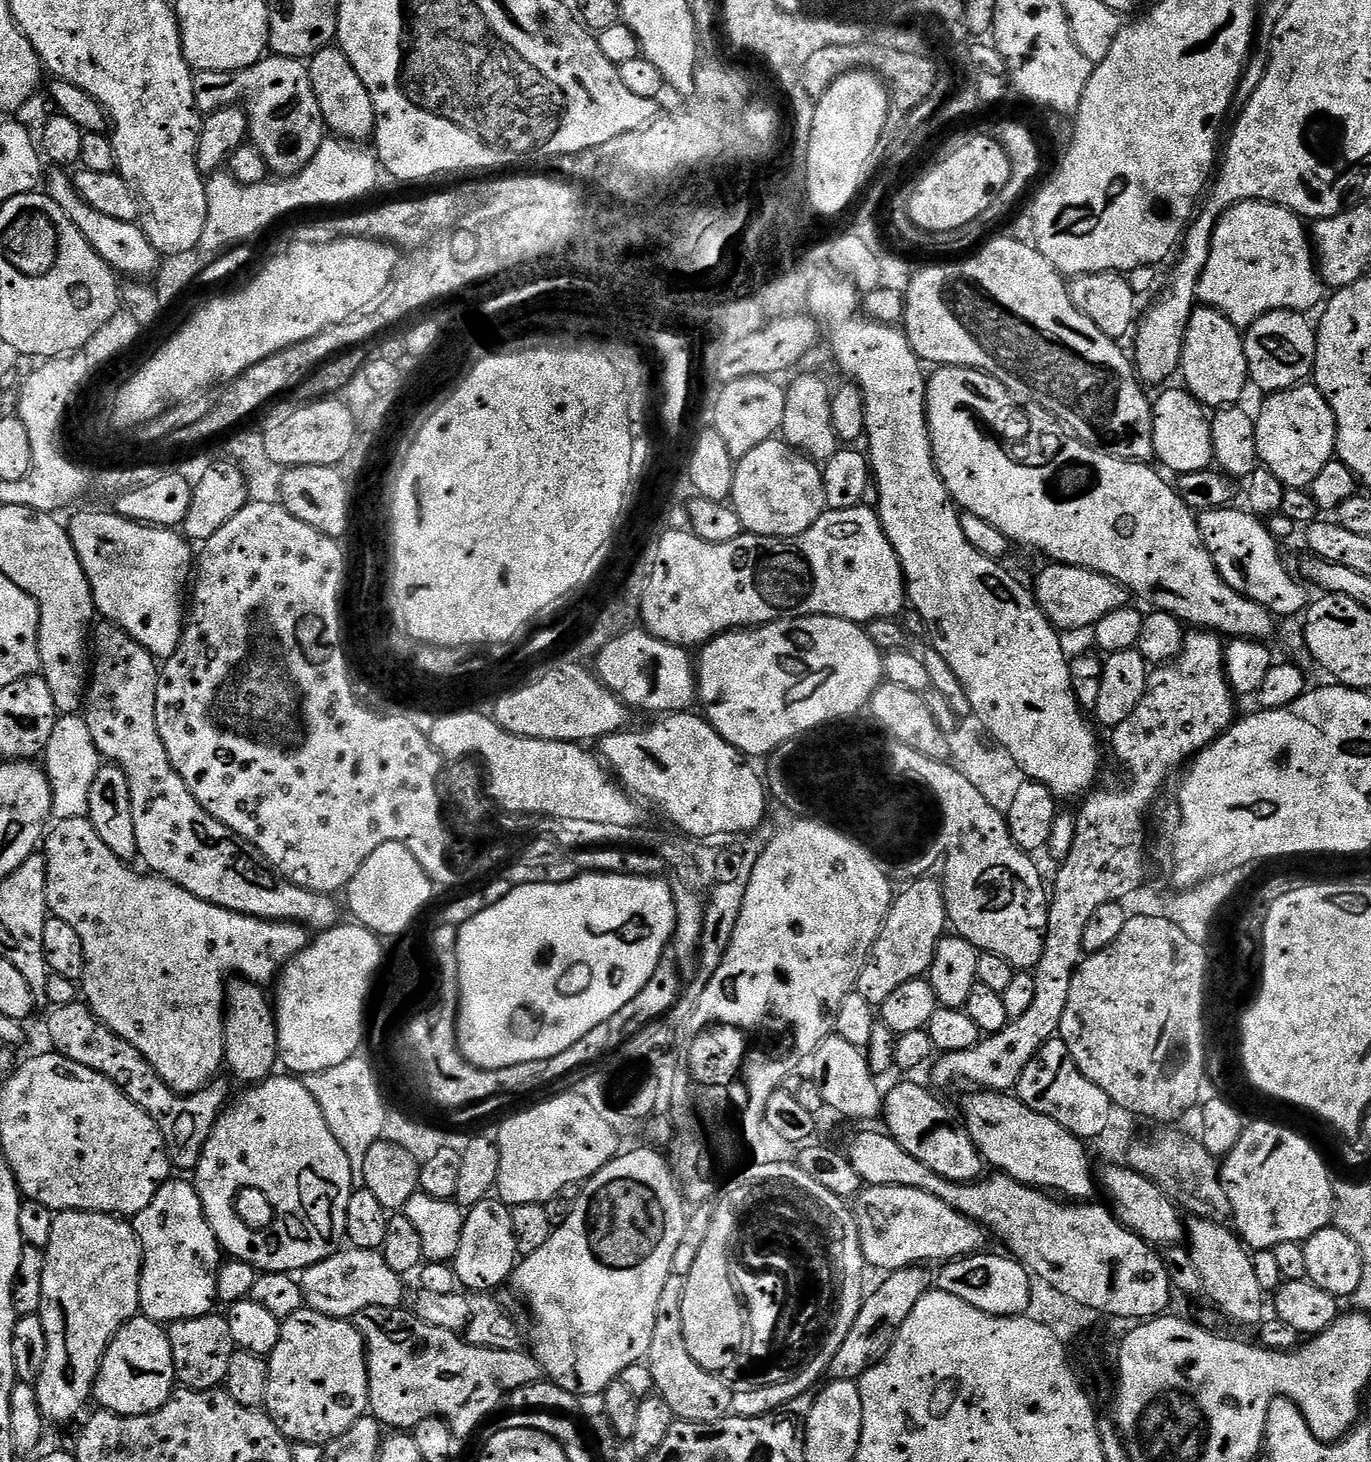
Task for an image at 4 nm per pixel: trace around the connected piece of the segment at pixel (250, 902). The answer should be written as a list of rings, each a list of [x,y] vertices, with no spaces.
[[[100,622],[90,632],[90,683],[84,692],[82,715],[90,730],[90,738],[109,765],[118,767],[130,784],[130,806],[134,810],[134,838],[138,838],[138,856],[149,873],[190,890],[194,898],[202,898],[214,906],[222,906],[231,912],[262,918],[263,920],[286,920],[290,924],[302,924],[313,933],[327,932],[338,923],[336,904],[326,892],[311,892],[299,888],[290,881],[278,878],[258,859],[253,844],[243,840],[218,818],[203,808],[188,792],[186,782],[172,769],[170,754],[162,746],[156,717],[156,695],[160,681],[157,657],[149,654],[130,634],[116,624]]]

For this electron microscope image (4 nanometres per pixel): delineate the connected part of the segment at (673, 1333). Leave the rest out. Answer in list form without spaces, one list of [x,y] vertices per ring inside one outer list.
[[[675,1275],[666,1278],[666,1287],[658,1298],[658,1310],[654,1314],[654,1338],[650,1338],[646,1363],[650,1375],[654,1377],[655,1395],[664,1399],[678,1420],[709,1424],[732,1412],[733,1389],[727,1388],[717,1373],[703,1369],[694,1362],[686,1348],[682,1326],[684,1279]]]

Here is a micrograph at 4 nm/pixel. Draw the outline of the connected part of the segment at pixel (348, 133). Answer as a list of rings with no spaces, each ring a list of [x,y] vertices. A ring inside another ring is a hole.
[[[329,46],[311,56],[307,65],[310,82],[318,98],[318,106],[322,110],[325,129],[333,137],[345,142],[371,141],[376,135],[374,102],[362,78],[358,78],[358,70],[350,66],[350,58],[346,58],[346,54],[339,46]]]

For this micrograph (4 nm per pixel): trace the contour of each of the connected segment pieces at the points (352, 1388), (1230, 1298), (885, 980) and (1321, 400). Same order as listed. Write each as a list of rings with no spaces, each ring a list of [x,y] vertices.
[[[307,1306],[299,1308],[298,1311],[290,1314],[282,1321],[278,1346],[274,1346],[272,1355],[267,1357],[267,1362],[268,1385],[266,1386],[266,1398],[264,1399],[263,1407],[266,1409],[268,1417],[274,1422],[274,1426],[278,1426],[278,1430],[292,1444],[318,1444],[327,1446],[331,1440],[337,1440],[342,1434],[346,1434],[346,1430],[350,1430],[350,1426],[354,1426],[354,1422],[358,1422],[358,1418],[362,1418],[369,1411],[368,1354],[364,1347],[364,1336],[360,1332],[359,1327],[351,1319],[339,1316],[327,1316]]]
[[[1203,1218],[1189,1219],[1186,1224],[1186,1247],[1192,1253],[1194,1270],[1198,1270],[1198,1278],[1204,1287],[1203,1295],[1217,1304],[1215,1307],[1221,1317],[1229,1316],[1236,1324],[1257,1325],[1265,1319],[1266,1293],[1254,1274],[1249,1249],[1227,1223]]]
[[[923,876],[913,879],[901,893],[893,897],[893,902],[888,908],[887,917],[876,937],[871,952],[857,973],[856,990],[862,994],[872,1007],[878,1008],[884,1004],[886,998],[898,988],[910,980],[923,977],[932,966],[933,954],[936,952],[937,942],[943,937],[947,929],[947,912],[945,910],[943,887],[932,876]]]
[[[1305,382],[1297,384],[1294,388],[1287,388],[1281,392],[1273,392],[1263,397],[1264,405],[1260,408],[1260,413],[1255,413],[1256,422],[1256,445],[1258,446],[1258,460],[1263,467],[1270,470],[1270,474],[1274,474],[1274,478],[1278,478],[1278,482],[1282,482],[1285,489],[1311,489],[1314,478],[1318,478],[1320,473],[1327,464],[1336,456],[1336,419],[1334,418],[1334,410],[1330,410],[1330,406],[1326,402],[1326,398],[1317,390],[1315,383]]]

